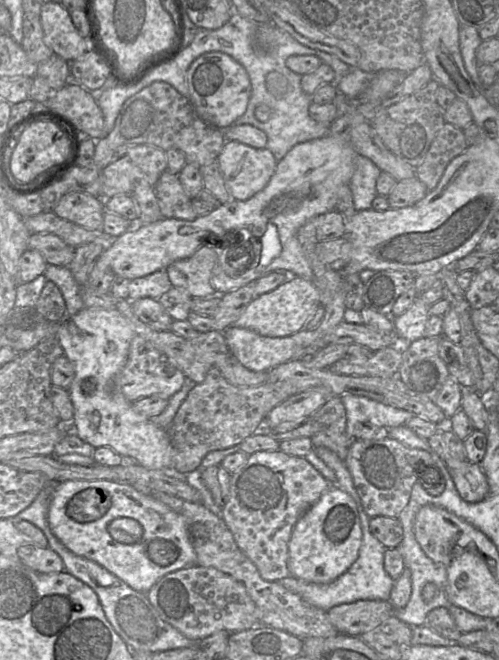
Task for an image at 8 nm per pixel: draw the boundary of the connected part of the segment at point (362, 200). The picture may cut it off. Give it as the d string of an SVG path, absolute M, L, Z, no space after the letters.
M361 155L356 157L349 181L356 211L371 208L374 198L378 195L376 183L381 173L380 168L369 158Z

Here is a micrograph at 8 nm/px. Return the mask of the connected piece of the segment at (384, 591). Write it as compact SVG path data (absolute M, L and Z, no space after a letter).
M364 509L361 510L359 517L362 532L362 544L359 549L357 560L345 573L327 584L310 583L294 578L291 575L279 580L278 583L287 590L300 596L307 603L326 612L334 606L349 604L359 600L389 601L394 579L384 569L384 553L387 548L371 534L369 530L370 520Z

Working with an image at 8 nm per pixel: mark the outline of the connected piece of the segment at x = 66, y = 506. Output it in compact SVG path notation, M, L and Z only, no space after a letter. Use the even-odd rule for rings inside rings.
M107 480L59 482L51 495L47 520L53 535L67 549L98 563L133 589L145 594L163 576L197 566L186 519L129 484ZM118 518L134 519L141 524L143 532L138 541L124 544L110 536L107 526Z

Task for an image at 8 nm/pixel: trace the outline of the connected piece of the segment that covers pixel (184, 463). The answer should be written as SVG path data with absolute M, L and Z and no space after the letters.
M217 369L210 370L204 382L190 390L168 429L172 444L171 468L177 474L188 474L208 453L239 445L261 430L267 415L284 400L283 394L267 383L238 387L224 379Z

